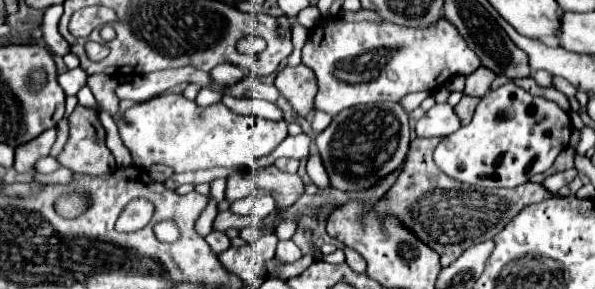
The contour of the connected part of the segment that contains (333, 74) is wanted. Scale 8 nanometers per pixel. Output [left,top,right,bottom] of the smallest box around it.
[301,17,481,117]

